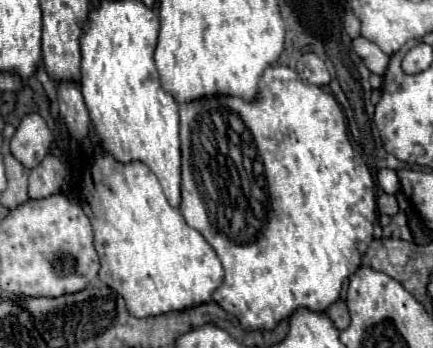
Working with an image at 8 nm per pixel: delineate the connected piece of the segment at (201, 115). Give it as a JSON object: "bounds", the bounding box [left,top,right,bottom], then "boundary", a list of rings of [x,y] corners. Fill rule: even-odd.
{"bounds":[180,65,376,329],"boundary":[[[270,65],[258,81],[258,95],[252,101],[244,101],[230,95],[202,97],[196,101],[180,103],[180,143],[182,143],[182,201],[180,211],[186,223],[198,229],[206,241],[218,253],[224,267],[224,281],[214,291],[214,301],[226,311],[238,317],[244,329],[274,329],[276,323],[286,319],[296,307],[308,307],[314,311],[328,309],[342,289],[342,281],[360,265],[360,259],[372,243],[372,225],[376,219],[375,182],[364,159],[352,149],[344,113],[336,99],[324,93],[316,85],[302,83],[298,73],[286,65]]]}

